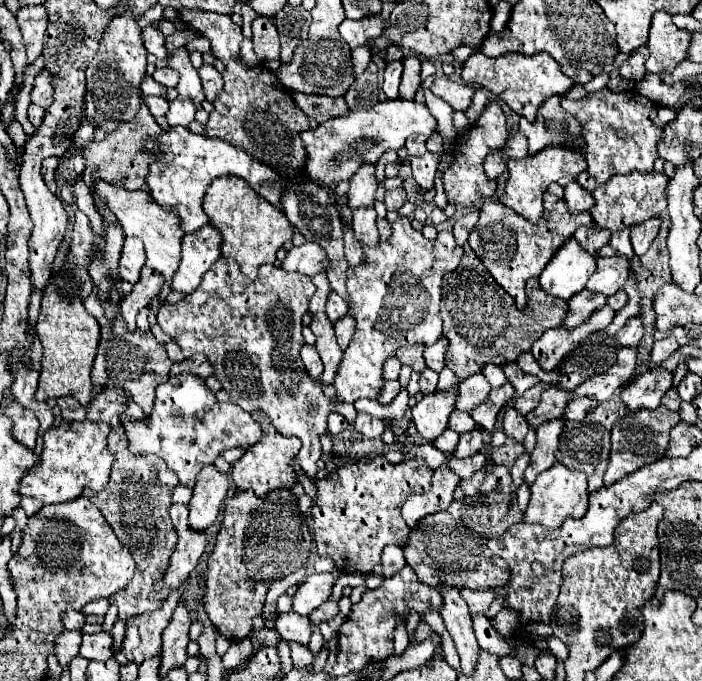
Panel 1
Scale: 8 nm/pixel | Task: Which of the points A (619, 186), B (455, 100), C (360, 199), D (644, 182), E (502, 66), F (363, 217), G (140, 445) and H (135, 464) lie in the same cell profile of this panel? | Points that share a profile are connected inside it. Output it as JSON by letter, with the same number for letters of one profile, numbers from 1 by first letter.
{"A":1,"B":2,"C":3,"D":1,"E":4,"F":5,"G":6,"H":7}

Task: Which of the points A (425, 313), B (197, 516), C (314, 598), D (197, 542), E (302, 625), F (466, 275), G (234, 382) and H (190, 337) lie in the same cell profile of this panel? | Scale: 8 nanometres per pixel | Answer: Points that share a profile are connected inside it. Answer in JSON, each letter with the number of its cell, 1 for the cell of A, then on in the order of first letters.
{"A":1,"B":2,"C":3,"D":4,"E":5,"F":6,"G":7,"H":7}

